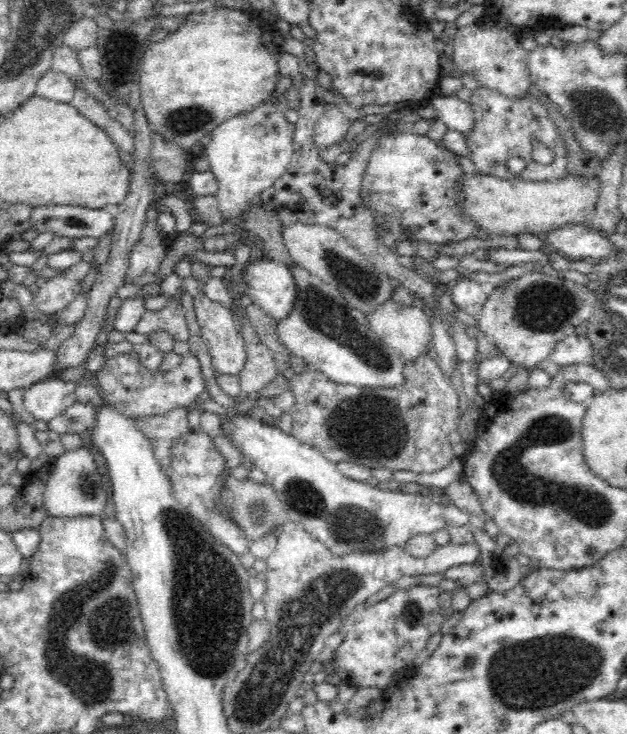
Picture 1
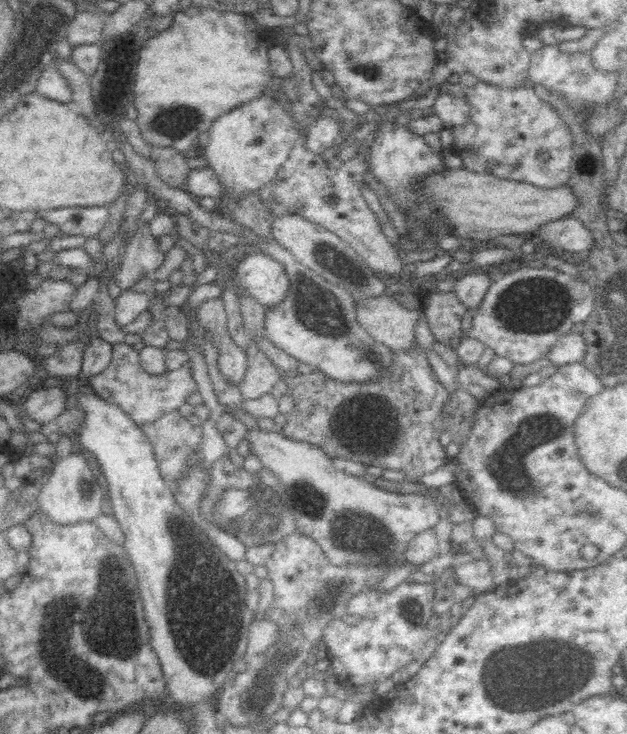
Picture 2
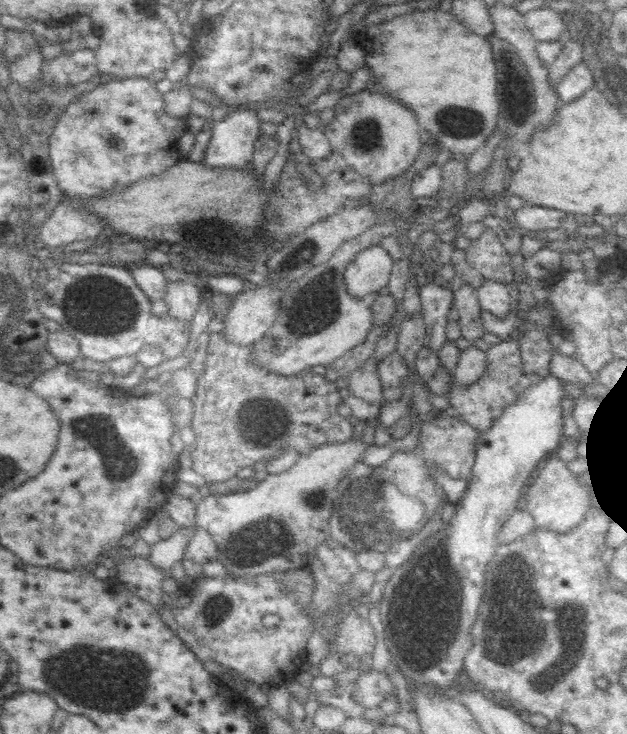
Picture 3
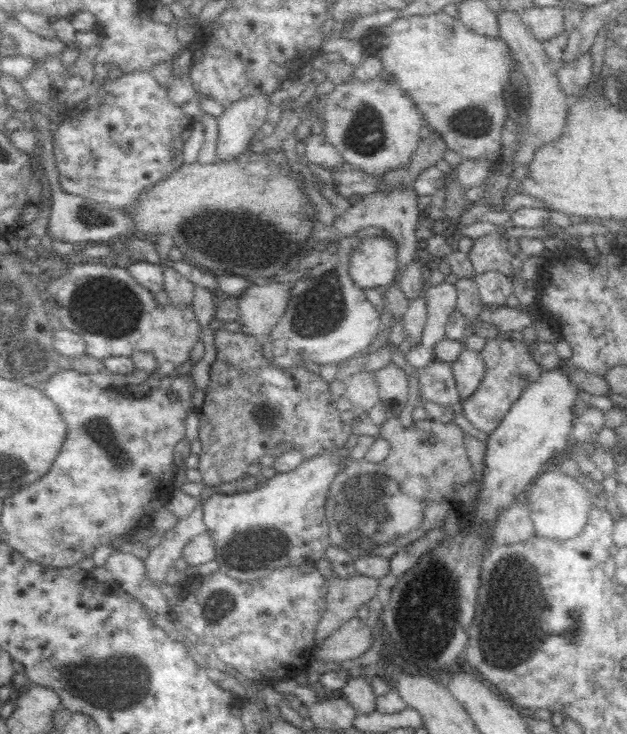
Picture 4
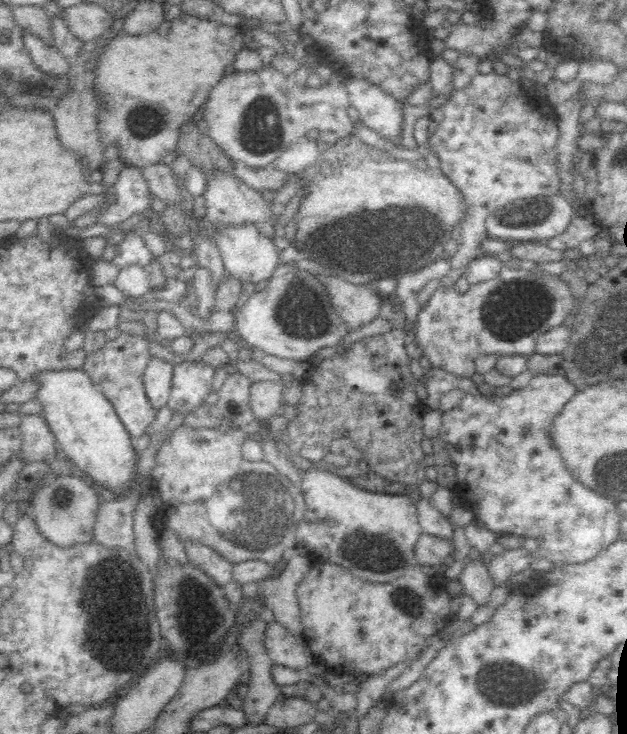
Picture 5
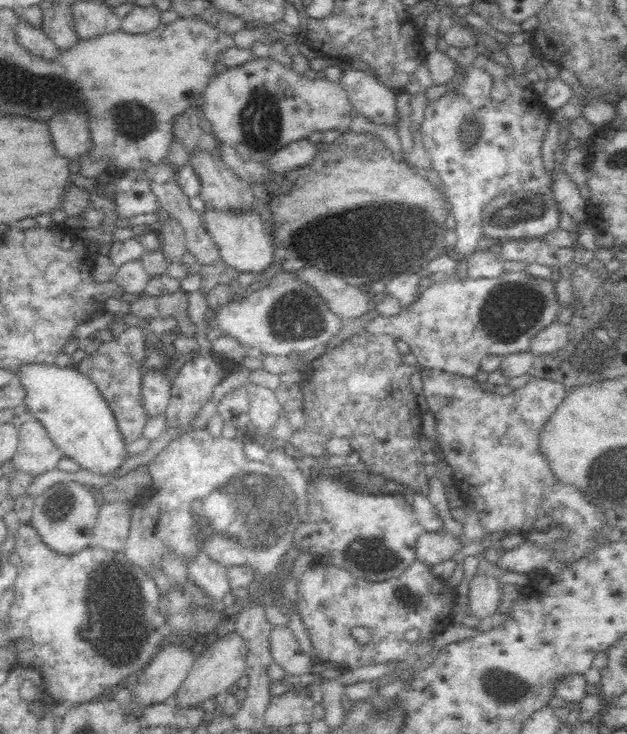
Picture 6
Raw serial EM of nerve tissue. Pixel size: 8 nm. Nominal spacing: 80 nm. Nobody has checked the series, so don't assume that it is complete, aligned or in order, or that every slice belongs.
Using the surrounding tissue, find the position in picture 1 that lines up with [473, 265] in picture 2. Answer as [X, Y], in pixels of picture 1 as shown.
[473, 265]

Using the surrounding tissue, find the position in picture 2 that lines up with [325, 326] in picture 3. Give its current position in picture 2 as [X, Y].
[301, 326]

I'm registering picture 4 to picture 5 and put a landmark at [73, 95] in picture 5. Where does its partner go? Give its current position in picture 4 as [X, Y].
[553, 95]

